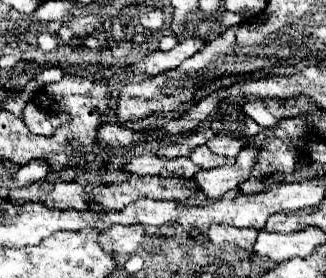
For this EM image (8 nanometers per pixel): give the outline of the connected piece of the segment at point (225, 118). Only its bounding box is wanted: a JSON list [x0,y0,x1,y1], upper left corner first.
[208,104,260,156]

